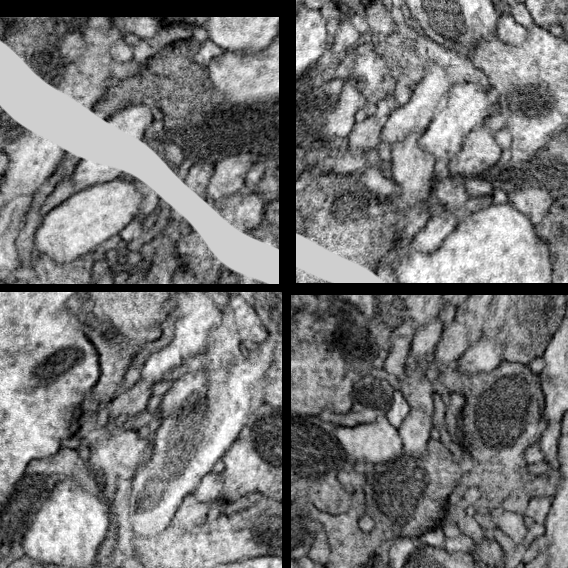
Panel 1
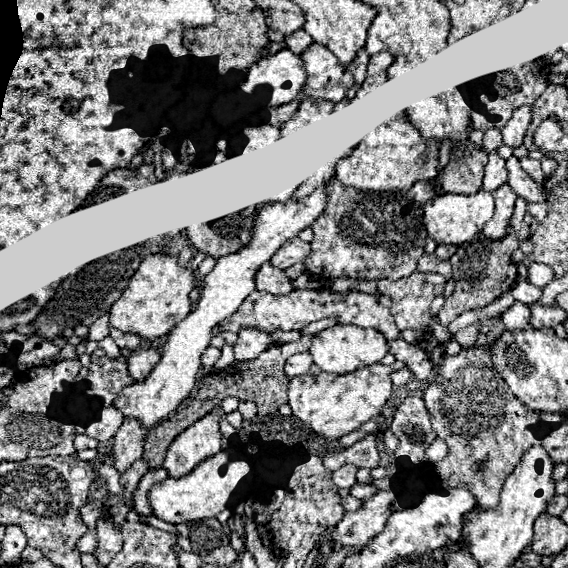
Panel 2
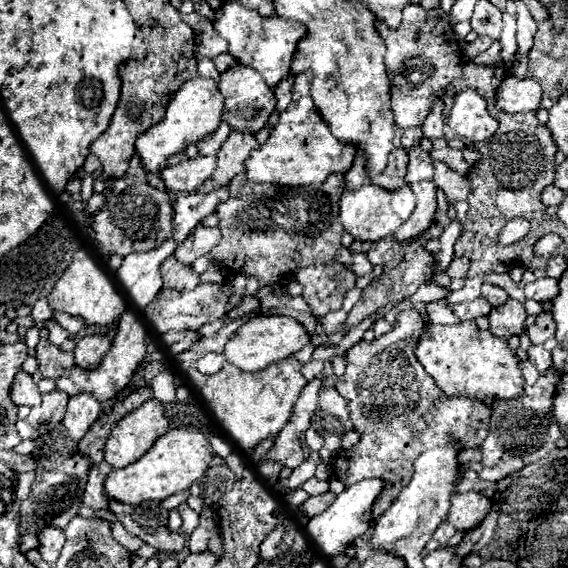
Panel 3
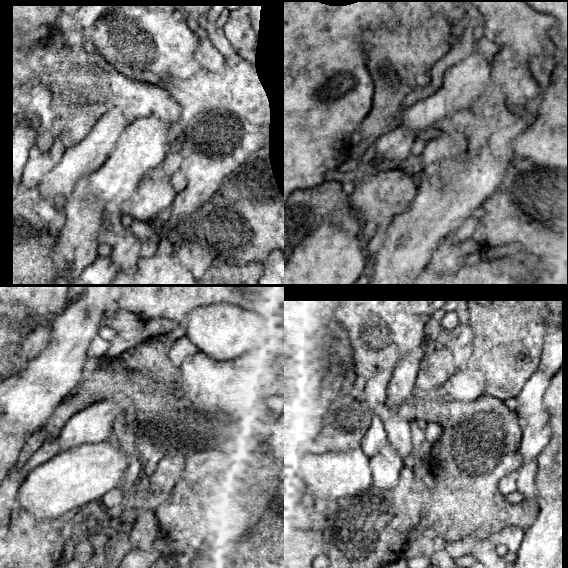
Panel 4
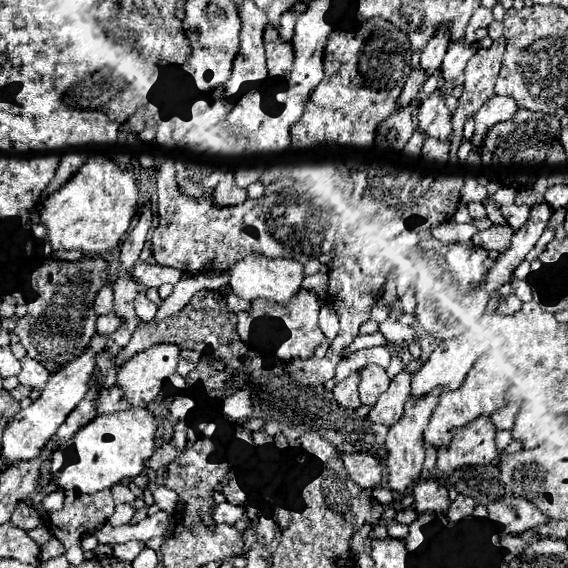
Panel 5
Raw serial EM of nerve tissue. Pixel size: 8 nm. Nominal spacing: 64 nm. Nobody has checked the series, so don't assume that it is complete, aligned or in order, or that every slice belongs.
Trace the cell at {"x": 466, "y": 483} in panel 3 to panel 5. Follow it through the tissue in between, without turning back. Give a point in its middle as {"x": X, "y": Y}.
{"x": 504, "y": 416}

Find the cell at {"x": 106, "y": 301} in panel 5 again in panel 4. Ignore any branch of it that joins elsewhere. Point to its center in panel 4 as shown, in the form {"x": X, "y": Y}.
{"x": 40, "y": 339}

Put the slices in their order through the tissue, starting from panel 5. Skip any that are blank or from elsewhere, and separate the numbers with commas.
5, 1, 4, 2, 3

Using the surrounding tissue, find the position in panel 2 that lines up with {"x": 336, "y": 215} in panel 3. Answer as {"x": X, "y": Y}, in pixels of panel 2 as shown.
{"x": 420, "y": 226}

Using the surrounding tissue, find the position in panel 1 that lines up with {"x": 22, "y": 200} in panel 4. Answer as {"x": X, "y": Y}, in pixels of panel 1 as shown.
{"x": 347, "y": 172}

